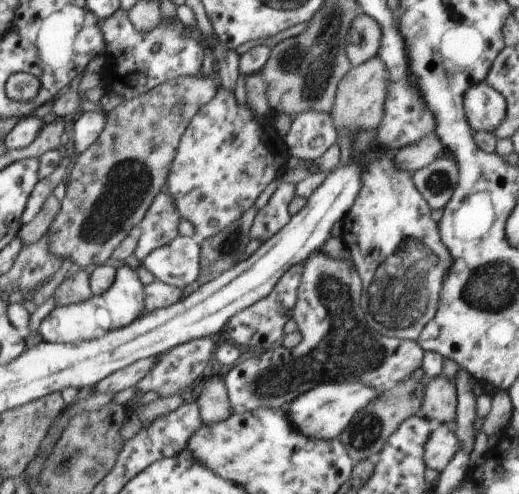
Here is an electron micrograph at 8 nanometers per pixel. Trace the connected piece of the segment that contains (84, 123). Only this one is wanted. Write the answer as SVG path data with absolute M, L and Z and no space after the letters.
M102 108L93 111L80 111L79 118L73 124L73 134L70 138L74 142L75 153L86 152L101 135L105 129L106 112Z

